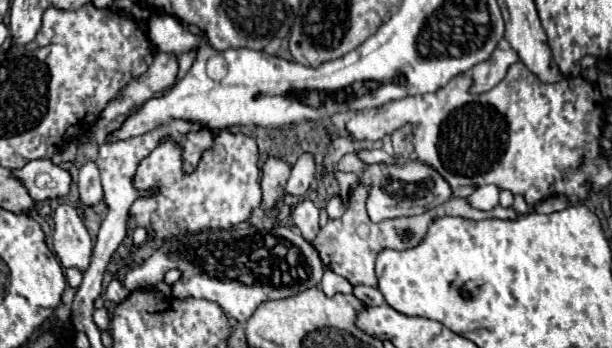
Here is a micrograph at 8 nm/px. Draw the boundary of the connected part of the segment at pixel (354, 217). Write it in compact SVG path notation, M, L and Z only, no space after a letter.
M358 183L356 189L350 195L346 213L340 219L328 221L320 229L320 233L318 233L318 237L314 239L312 245L320 253L320 259L322 259L326 269L332 269L334 273L346 277L352 285L368 285L368 287L378 287L378 281L374 277L376 255L384 247L392 247L392 249L402 251L404 247L412 247L412 243L420 243L420 239L424 237L424 231L428 229L428 223L432 219L436 219L436 215L460 215L460 217L476 219L476 221L478 219L492 219L492 217L512 219L512 215L516 215L514 207L496 205L492 211L480 211L480 209L474 209L466 199L452 197L450 201L446 201L446 203L442 203L434 209L428 209L426 213L416 215L416 217L398 217L398 219L386 219L382 223L372 223L368 219L368 213L366 213L366 197L368 197L368 187Z

